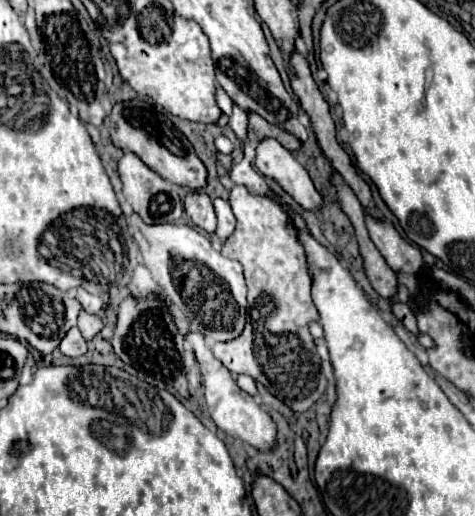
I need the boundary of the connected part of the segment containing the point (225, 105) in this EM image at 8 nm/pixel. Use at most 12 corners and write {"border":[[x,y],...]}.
{"border":[[219,85],[215,87],[217,107],[231,115],[233,101]]}

